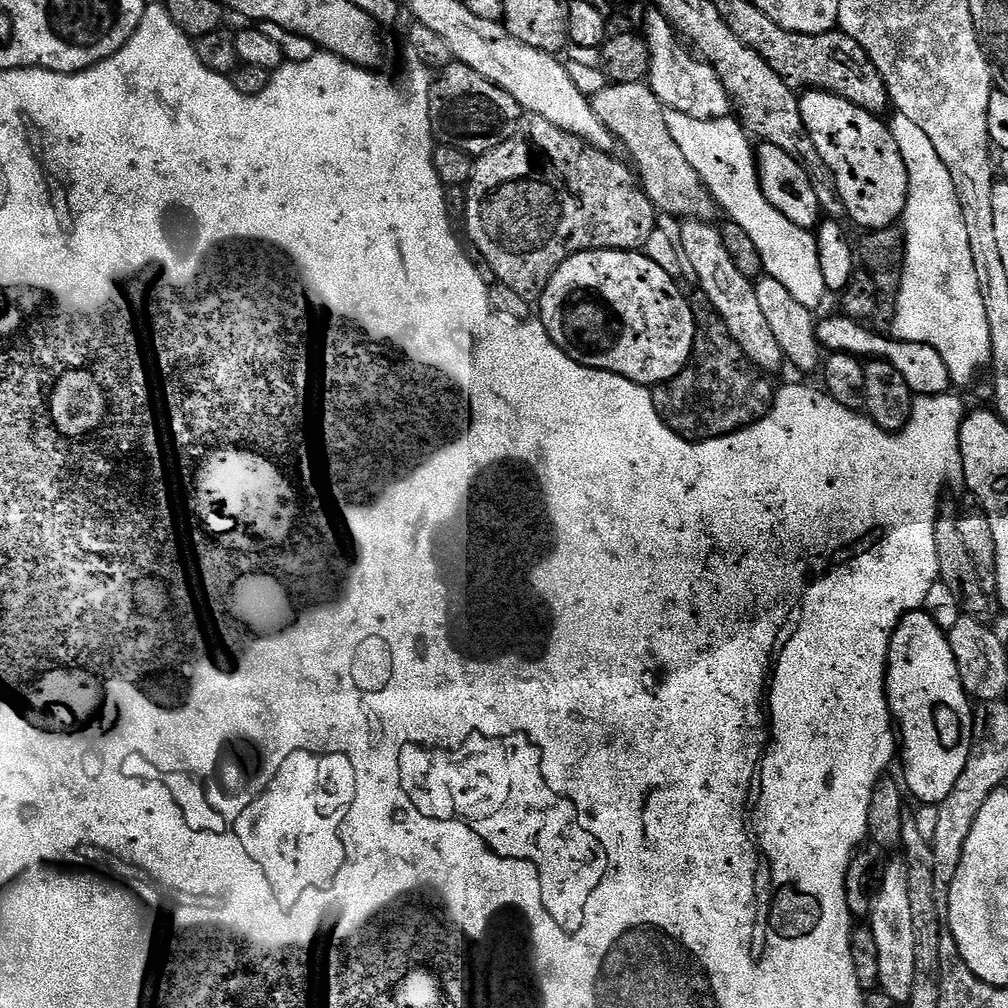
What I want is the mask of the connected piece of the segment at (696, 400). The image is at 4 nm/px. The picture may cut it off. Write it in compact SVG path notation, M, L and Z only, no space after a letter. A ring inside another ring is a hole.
M696 290L690 296L696 333L694 334L694 346L692 357L688 359L688 365L674 378L670 378L664 384L657 384L651 389L652 401L662 418L664 425L670 431L676 432L684 440L699 442L702 440L717 440L720 436L728 436L732 432L739 432L742 428L761 420L772 408L774 399L774 387L767 375L755 364L751 364L738 342L730 334L726 322L718 314L714 302L706 293Z

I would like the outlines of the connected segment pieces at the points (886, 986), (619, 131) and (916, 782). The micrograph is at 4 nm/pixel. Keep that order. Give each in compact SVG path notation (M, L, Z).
M896 858L889 868L887 865L883 869L880 887L872 897L870 927L874 942L878 942L879 991L894 998L897 1006L907 1005L910 993L914 991L914 922L910 911L908 866L903 859Z
M612 82L607 86L609 88L602 89L596 97L594 95L591 97L592 110L616 137L619 147L621 149L624 147L628 151L629 157L627 156L627 159L634 165L635 171L638 173L638 183L650 198L652 205L663 215L665 212L668 216L680 216L679 218L689 220L715 221L717 219L715 216L718 216L716 199L712 197L710 190L702 182L699 174L686 162L686 156L682 154L682 150L678 150L678 142L674 142L674 138L666 126L666 109L661 104L660 99L652 93L652 89L644 82L639 84Z
M923 610L907 612L898 622L892 635L888 651L888 706L898 725L898 736L902 741L902 756L904 752L902 780L907 791L911 795L913 792L924 804L940 805L946 794L954 790L954 782L958 782L962 770L966 770L966 762L972 753L974 704L960 681L958 666L954 662L954 650L950 650L946 633L936 625L934 618L930 618L930 614Z

